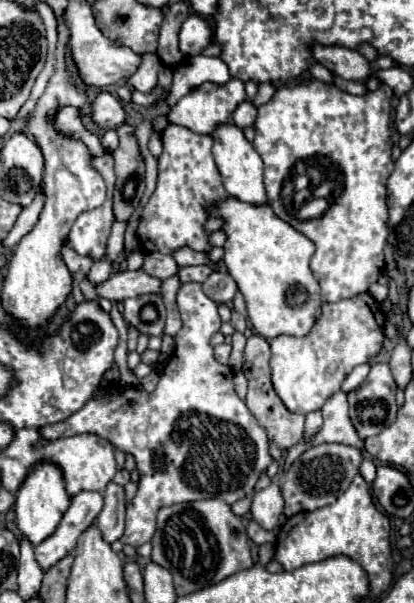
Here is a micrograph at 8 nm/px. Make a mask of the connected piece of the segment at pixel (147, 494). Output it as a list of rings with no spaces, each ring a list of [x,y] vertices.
[[[189,282],[181,284],[177,290],[177,308],[183,320],[183,328],[175,336],[175,352],[169,364],[163,370],[163,376],[153,392],[141,388],[111,388],[105,398],[93,396],[79,412],[69,416],[63,422],[43,426],[39,432],[47,440],[57,440],[71,434],[99,434],[113,448],[119,448],[125,454],[131,454],[139,470],[139,490],[137,496],[127,504],[125,534],[123,542],[129,546],[141,546],[149,542],[157,530],[155,518],[157,510],[163,506],[173,506],[197,498],[221,498],[227,504],[237,502],[253,494],[253,486],[259,480],[261,472],[273,462],[269,454],[269,442],[265,430],[255,422],[245,402],[237,396],[233,388],[233,370],[223,366],[213,358],[211,336],[219,332],[222,321],[217,314],[217,304],[205,296],[201,284]]]

